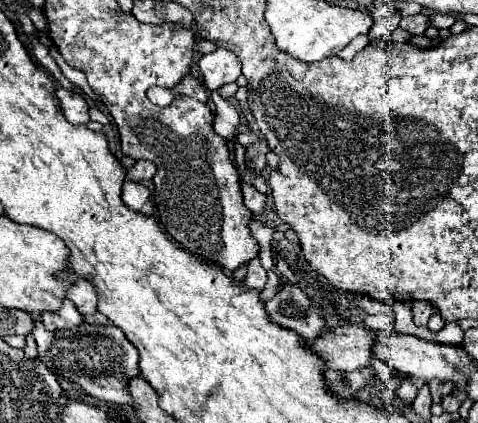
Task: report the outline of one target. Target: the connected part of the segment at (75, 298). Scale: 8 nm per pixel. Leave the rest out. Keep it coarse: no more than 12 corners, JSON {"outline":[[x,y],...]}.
{"outline":[[68,278],[68,298],[80,314],[96,312],[96,290],[88,280]]}

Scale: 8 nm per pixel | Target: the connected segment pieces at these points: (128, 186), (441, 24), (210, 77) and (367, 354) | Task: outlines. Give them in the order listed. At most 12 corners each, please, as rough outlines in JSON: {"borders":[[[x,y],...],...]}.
{"borders":[[[126,182],[122,200],[136,212],[152,214],[150,190]],[[430,14],[430,26],[450,28],[456,18],[450,14]],[[218,48],[202,56],[204,86],[212,92],[240,76],[236,54]],[[338,326],[306,346],[328,370],[370,366],[374,336]]]}

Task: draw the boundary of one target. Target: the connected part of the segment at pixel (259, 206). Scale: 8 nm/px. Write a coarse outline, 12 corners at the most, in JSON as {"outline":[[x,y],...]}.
{"outline":[[242,182],[244,204],[254,216],[266,208],[266,196],[252,184]]}

